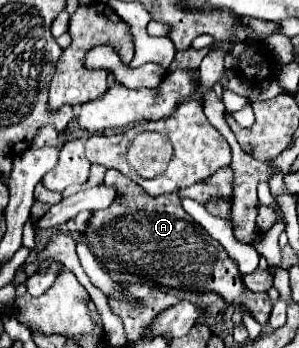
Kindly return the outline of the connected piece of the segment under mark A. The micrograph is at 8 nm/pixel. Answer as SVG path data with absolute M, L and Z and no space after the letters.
M110 169L104 185L114 185L124 197L114 201L110 209L94 211L82 241L90 247L100 265L114 273L114 281L158 285L162 289L182 289L196 293L216 293L226 305L250 311L252 317L264 325L270 317L272 303L266 293L252 293L238 271L236 261L228 257L224 247L212 239L180 205L176 193L152 197L138 189L126 175Z

